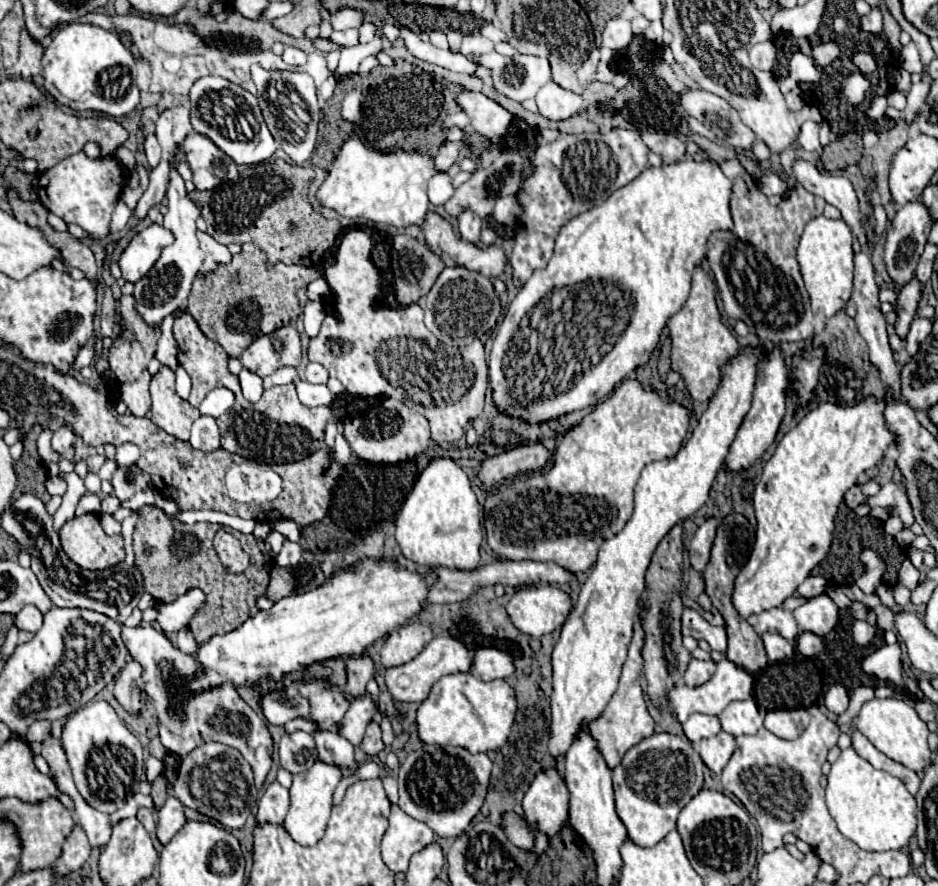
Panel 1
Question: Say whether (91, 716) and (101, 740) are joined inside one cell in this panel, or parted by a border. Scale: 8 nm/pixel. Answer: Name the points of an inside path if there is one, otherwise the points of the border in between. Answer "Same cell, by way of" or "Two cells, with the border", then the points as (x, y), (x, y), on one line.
Same cell, by way of (97, 728)

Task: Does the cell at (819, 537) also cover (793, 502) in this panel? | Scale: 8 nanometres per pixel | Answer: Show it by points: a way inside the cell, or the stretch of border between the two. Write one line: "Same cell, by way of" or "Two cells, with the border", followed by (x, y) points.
Same cell, by way of (806, 533)

